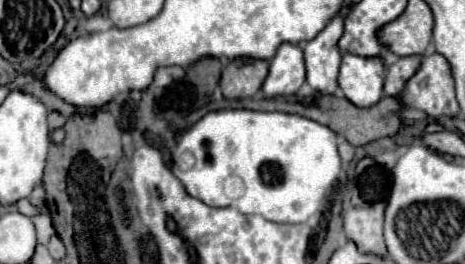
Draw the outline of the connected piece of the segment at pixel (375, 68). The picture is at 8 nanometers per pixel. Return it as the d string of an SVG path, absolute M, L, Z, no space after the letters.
M344 53L338 85L346 99L356 107L372 107L382 97L384 71L384 63L378 57L366 59Z

